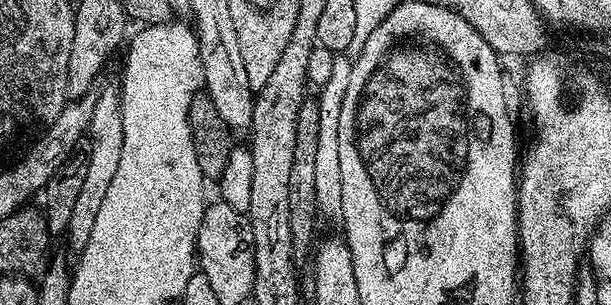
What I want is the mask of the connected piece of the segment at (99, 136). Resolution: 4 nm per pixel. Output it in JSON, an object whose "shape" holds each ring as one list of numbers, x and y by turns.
{"shape":[[117,85,106,86,97,91,92,108,92,120,88,131,90,150,86,154,88,173,84,175,84,185,72,207,72,220,68,220,68,228,64,235,70,241,74,252,80,252,88,244,88,236,92,236,92,227,96,225,96,216,100,213,100,204,112,179,116,176,116,168,120,164,120,152,124,148,124,120,122,119,122,91]]}

